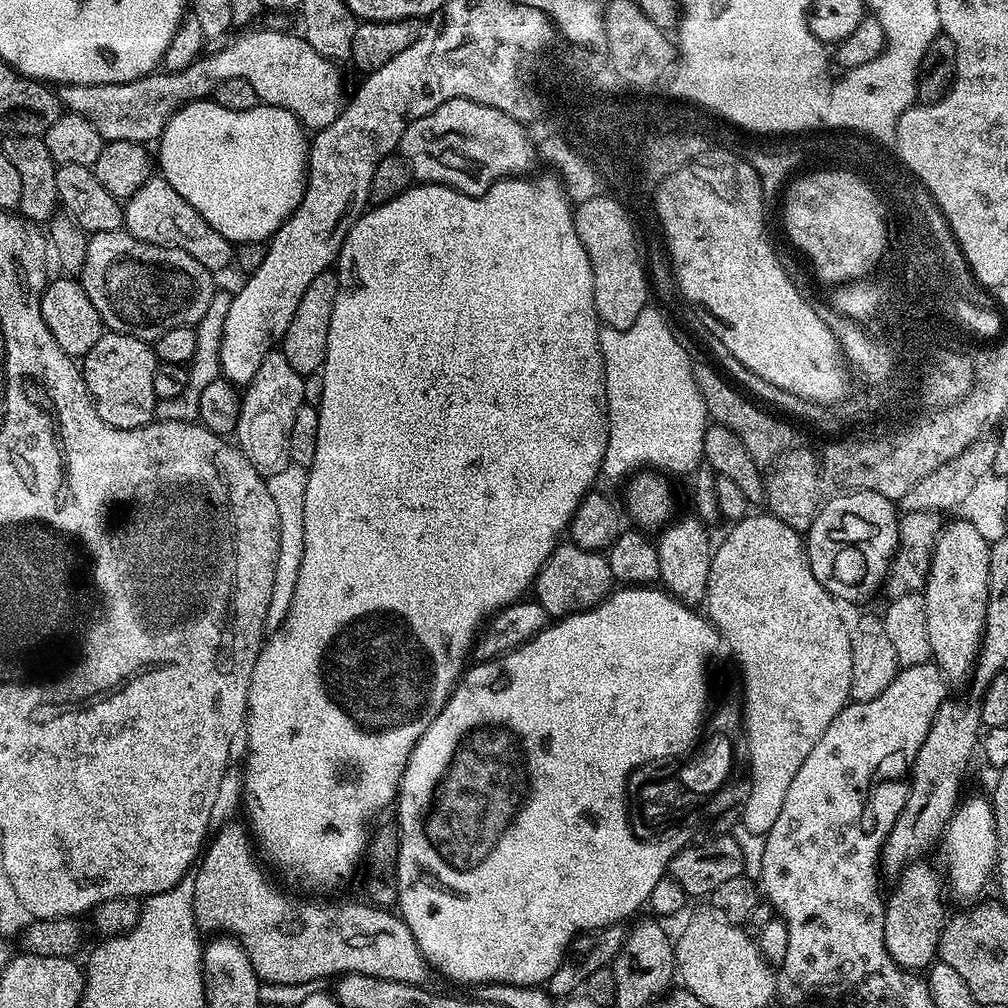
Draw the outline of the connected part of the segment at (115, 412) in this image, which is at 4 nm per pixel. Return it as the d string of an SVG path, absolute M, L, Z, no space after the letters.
M105 331L100 341L82 358L84 381L102 422L115 428L144 428L153 423L157 402L154 394L157 363L149 341Z

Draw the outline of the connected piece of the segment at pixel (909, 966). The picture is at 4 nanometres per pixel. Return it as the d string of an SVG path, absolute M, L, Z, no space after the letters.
M914 863L904 873L900 874L898 878L900 885L893 890L892 897L890 895L887 897L884 910L884 945L886 946L886 950L890 954L890 958L894 958L894 962L899 968L905 969L913 974L927 969L937 959L940 951L940 935L943 934L946 923L944 904L940 901L940 884L942 888L941 877L939 880L936 877L935 870L930 865L924 863Z

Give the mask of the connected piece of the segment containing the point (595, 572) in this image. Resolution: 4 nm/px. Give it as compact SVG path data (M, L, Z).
M560 542L536 575L534 598L548 611L549 617L563 618L601 604L613 588L610 562L604 552L591 552L571 542Z

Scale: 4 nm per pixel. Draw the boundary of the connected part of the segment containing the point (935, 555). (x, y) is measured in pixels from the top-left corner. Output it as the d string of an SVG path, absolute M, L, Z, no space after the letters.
M967 518L956 520L941 531L932 550L932 564L922 589L926 606L926 634L930 634L932 660L949 681L963 681L980 653L980 637L984 635L990 544Z

